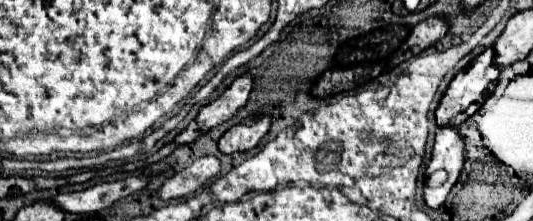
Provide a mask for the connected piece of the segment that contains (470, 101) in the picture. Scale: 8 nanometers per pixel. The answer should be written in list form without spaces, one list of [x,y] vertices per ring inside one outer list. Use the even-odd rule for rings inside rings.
[[[492,48],[484,50],[482,54],[476,56],[476,60],[472,60],[472,64],[466,70],[460,70],[454,80],[450,82],[446,94],[442,96],[438,108],[436,108],[436,124],[438,126],[460,126],[462,122],[466,122],[480,106],[482,102],[494,92],[496,88],[496,80],[500,70],[494,68],[494,60],[492,60]]]

